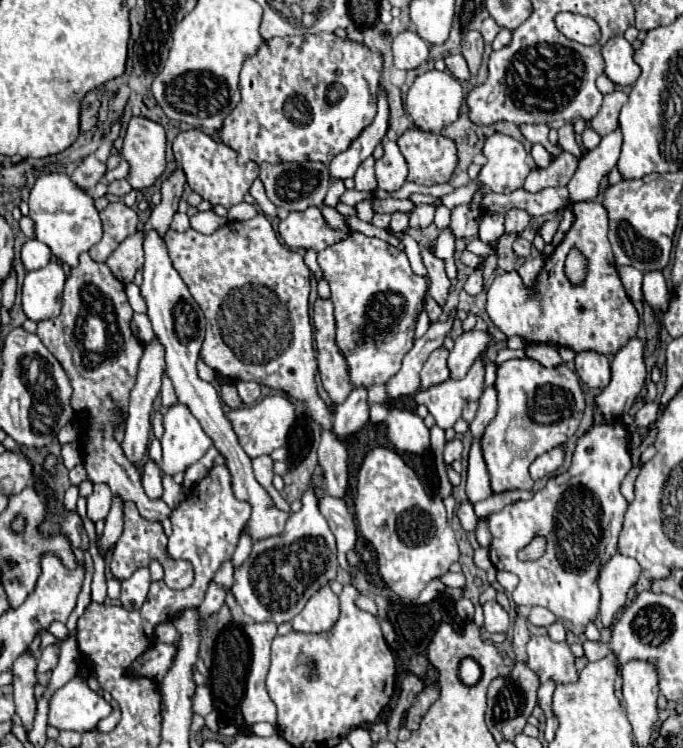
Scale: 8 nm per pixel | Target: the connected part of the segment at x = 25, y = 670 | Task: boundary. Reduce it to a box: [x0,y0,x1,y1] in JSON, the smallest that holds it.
[12,650,36,732]

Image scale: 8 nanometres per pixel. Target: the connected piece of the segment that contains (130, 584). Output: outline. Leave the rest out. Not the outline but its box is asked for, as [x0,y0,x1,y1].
[120,568,150,610]

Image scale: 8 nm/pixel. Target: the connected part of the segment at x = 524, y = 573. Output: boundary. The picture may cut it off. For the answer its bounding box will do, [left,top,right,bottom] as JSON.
[488,418,632,634]

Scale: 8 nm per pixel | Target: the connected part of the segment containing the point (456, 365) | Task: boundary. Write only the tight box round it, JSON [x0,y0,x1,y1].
[448,330,496,378]

